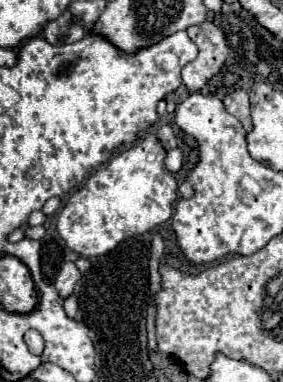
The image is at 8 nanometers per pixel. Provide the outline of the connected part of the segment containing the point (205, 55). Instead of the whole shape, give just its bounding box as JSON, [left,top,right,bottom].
[181,20,229,92]

